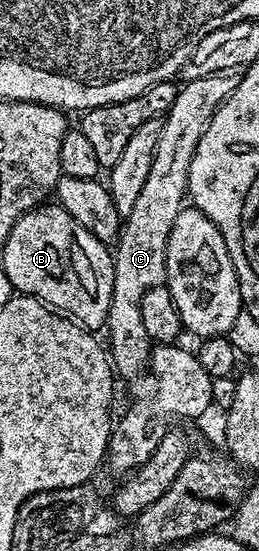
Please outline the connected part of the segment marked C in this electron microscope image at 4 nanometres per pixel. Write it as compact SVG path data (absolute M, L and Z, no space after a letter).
M214 72L205 78L186 81L176 91L173 106L162 117L161 138L157 138L157 150L153 154L153 166L149 166L149 178L137 197L133 210L122 221L119 238L113 245L112 300L105 325L105 333L111 339L109 359L114 371L127 380L135 380L149 368L153 341L145 334L141 319L141 298L150 288L155 288L167 279L167 247L173 222L188 199L187 179L189 162L197 150L201 134L209 126L213 114L237 90L240 73Z

